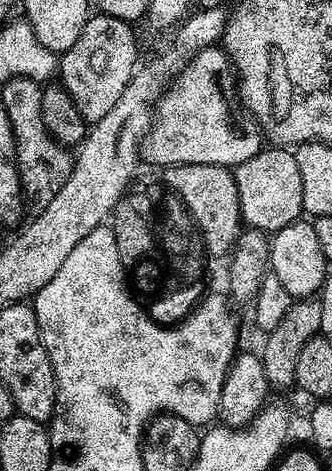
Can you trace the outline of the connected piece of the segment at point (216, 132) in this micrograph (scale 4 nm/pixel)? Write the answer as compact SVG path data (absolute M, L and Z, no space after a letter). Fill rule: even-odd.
M214 45L198 51L162 90L155 104L153 125L145 135L143 159L144 162L146 159L149 163L158 163L161 169L175 165L219 165L236 169L243 161L251 161L251 157L261 150L263 132L239 98L237 77L228 55L220 46Z

